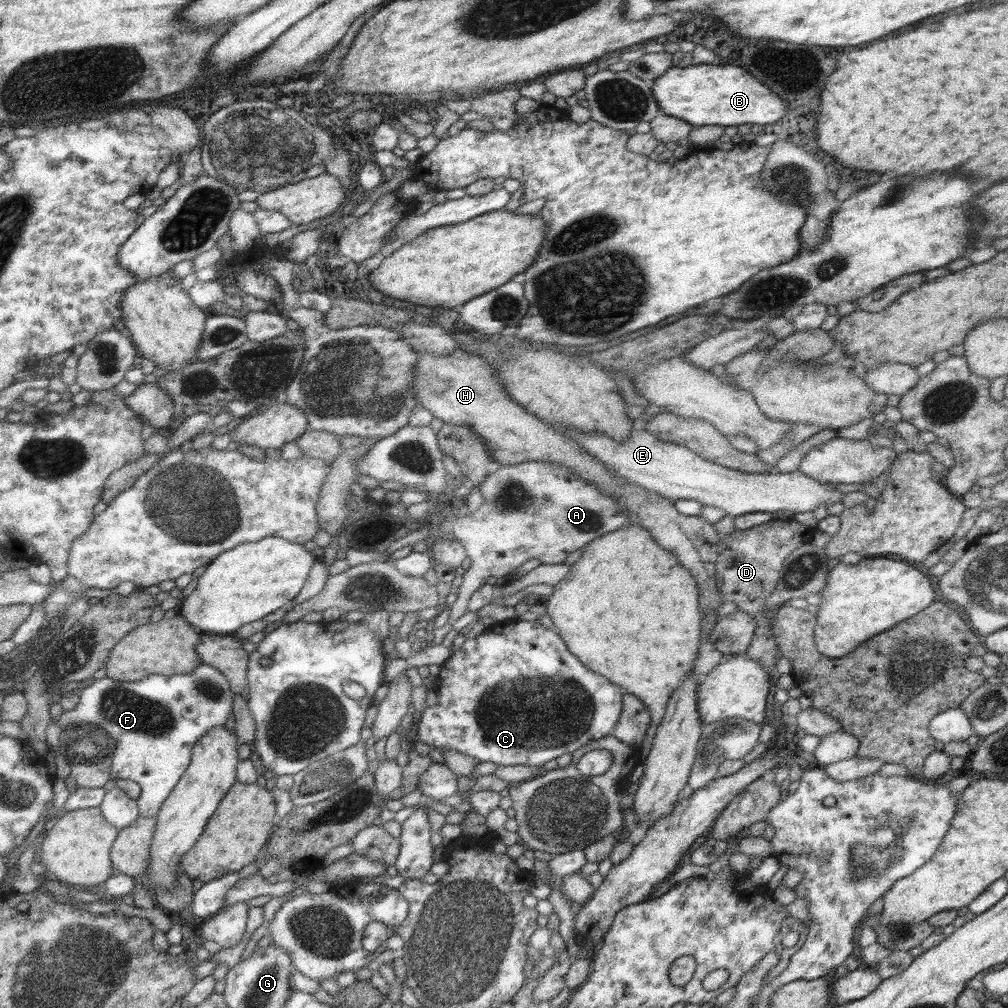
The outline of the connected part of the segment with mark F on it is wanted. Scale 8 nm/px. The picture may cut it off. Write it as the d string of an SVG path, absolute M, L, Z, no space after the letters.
M202 662L189 674L148 674L137 682L99 678L80 690L73 710L63 711L53 721L61 730L69 725L91 725L109 734L115 743L111 778L135 781L140 786L138 815L155 819L161 803L187 769L195 742L209 728L225 724L234 698L223 675Z

